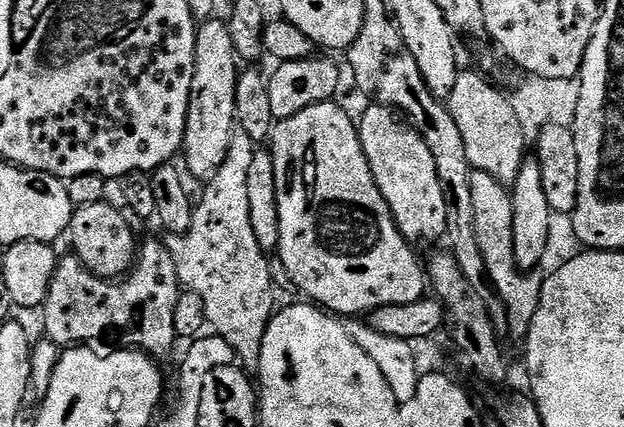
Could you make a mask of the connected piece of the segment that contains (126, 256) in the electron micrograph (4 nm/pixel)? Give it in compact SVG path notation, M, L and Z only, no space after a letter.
M105 203L81 205L76 207L71 216L71 227L69 237L73 254L78 258L94 276L101 276L104 280L114 280L122 278L131 271L137 255L137 243L135 244L135 232L131 229L131 224L126 220L124 213Z

